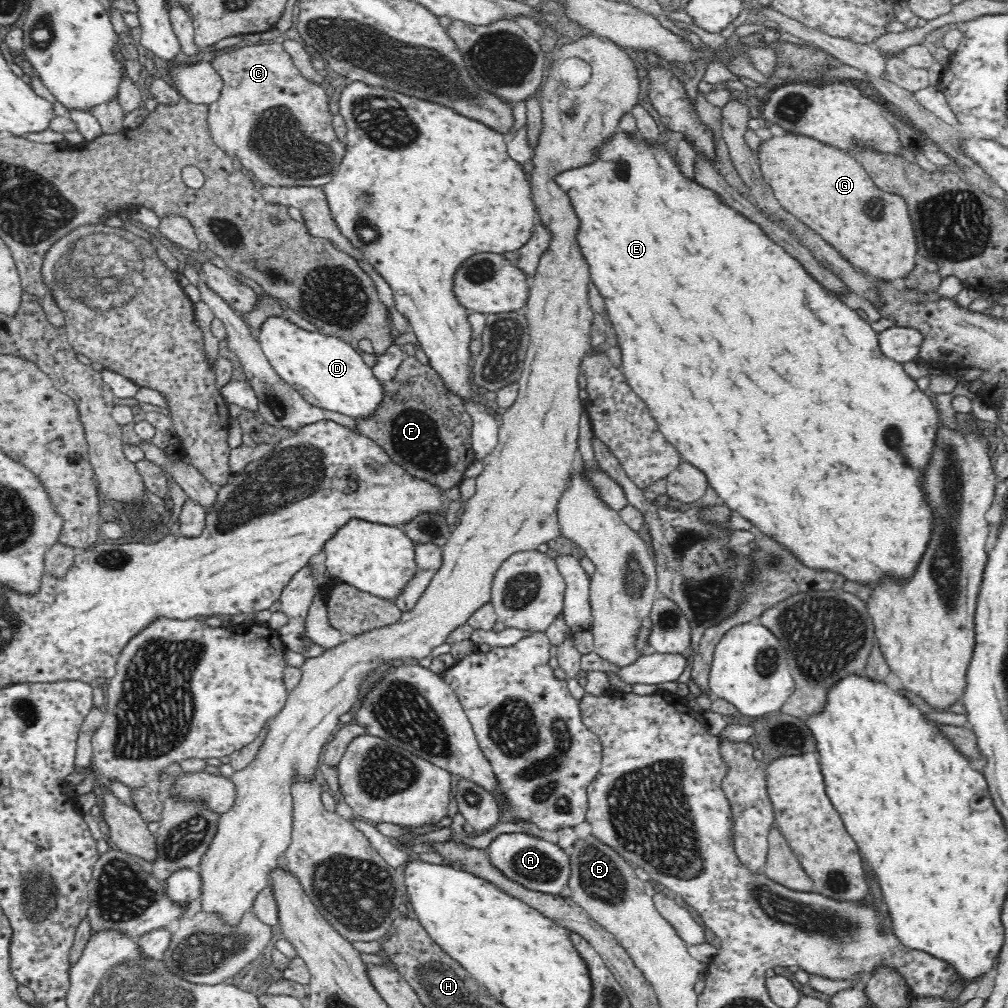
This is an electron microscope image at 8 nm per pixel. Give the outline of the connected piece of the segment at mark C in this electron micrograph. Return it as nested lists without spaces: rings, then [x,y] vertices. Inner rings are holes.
[[[263,43],[260,45],[250,44],[243,48],[236,49],[233,52],[227,54],[220,54],[210,60],[211,66],[220,74],[223,79],[224,88],[216,100],[209,105],[208,112],[208,125],[210,125],[210,133],[217,143],[217,146],[224,150],[230,157],[237,158],[242,166],[252,174],[254,180],[260,181],[264,185],[272,186],[326,186],[328,182],[332,180],[332,176],[336,170],[338,170],[339,164],[346,155],[347,145],[339,144],[338,136],[336,136],[336,130],[332,126],[332,112],[330,112],[330,95],[328,89],[324,88],[322,82],[314,82],[314,80],[308,80],[306,76],[300,74],[300,70],[296,68],[292,57],[284,49],[283,44],[270,44]]]

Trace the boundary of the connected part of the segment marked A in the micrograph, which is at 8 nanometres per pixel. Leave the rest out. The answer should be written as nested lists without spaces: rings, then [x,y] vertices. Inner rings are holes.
[[[510,832],[496,836],[487,849],[489,864],[495,866],[508,880],[544,894],[560,895],[569,882],[569,856],[554,843],[532,838],[524,832]]]

